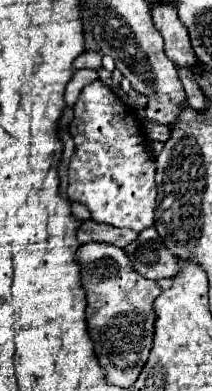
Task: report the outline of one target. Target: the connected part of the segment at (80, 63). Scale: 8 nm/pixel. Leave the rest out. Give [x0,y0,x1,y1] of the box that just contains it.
[74,50,102,72]

